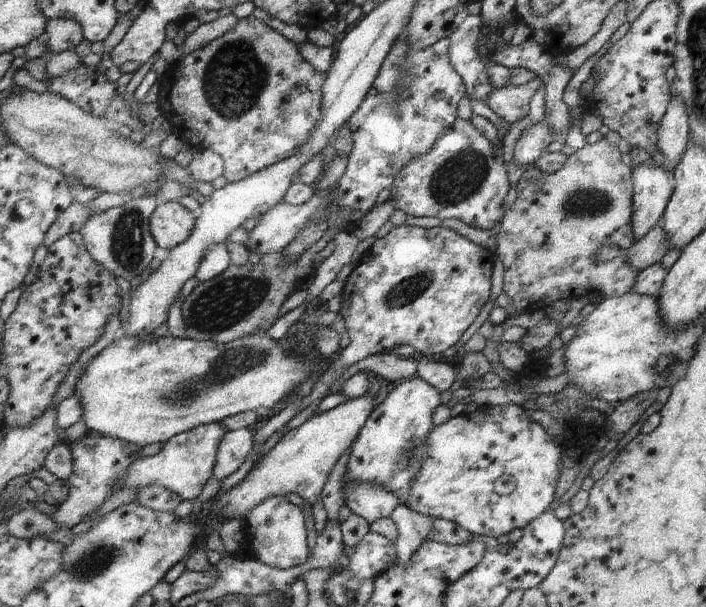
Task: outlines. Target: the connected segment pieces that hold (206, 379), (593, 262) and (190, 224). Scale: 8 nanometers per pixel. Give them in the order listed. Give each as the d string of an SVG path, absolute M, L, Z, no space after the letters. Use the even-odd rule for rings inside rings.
M251 335L231 343L197 341L173 336L139 340L124 336L98 354L83 370L75 394L83 400L83 418L88 430L139 447L153 443L167 443L182 433L202 425L222 422L243 412L255 412L259 407L270 407L297 391L307 379L319 384L331 370L322 371L307 355L286 356L279 342L263 336Z
M603 137L603 140L599 140L597 144L587 144L581 149L572 154L565 164L565 167L554 174L542 172L538 167L533 166L522 173L518 183L516 184L517 198L512 204L510 209L506 212L503 221L500 222L500 232L496 236L498 242L498 249L496 258L502 261L504 265L504 283L502 286L502 292L504 292L511 302L515 310L507 314L506 318L512 318L525 314L527 312L544 310L548 306L551 306L553 302L565 299L577 299L578 297L595 297L605 296L606 298L613 298L624 296L633 290L637 278L639 278L640 271L634 268L629 260L629 251L638 243L637 236L635 236L634 228L634 174L633 169L630 166L626 166L625 162L621 160L621 150L615 144L611 144L607 138ZM607 244L613 244L613 246L619 246L622 254L615 260L609 262L602 262L599 264L598 251L599 248L607 246Z
M171 201L155 210L150 228L157 245L171 251L191 239L195 224L195 216L187 208Z

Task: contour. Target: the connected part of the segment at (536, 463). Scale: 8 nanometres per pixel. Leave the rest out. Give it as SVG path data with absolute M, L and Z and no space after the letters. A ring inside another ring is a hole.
M502 405L496 407L479 406L478 411L470 414L468 411L462 413L458 417L450 418L445 424L440 426L435 426L431 428L431 435L427 438L427 450L429 450L429 456L423 460L422 468L419 470L418 476L415 476L413 484L411 484L411 494L407 498L406 505L426 516L431 516L431 518L441 518L446 519L456 524L459 524L462 528L473 532L473 534L478 536L487 535L490 537L499 538L503 534L510 535L511 532L515 530L524 530L530 523L534 523L538 520L544 513L550 511L549 506L553 504L555 496L557 496L558 491L558 481L562 475L562 458L563 458L563 447L557 438L551 436L541 424L537 424L529 412L525 412L521 405ZM505 478L503 482L514 482L515 489L508 496L503 496L503 494L497 494L495 490L495 482Z

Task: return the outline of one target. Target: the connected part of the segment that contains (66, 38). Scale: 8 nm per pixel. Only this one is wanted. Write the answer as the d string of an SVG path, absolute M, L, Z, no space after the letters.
M49 19L46 36L47 48L56 54L74 51L85 40L83 28L76 19Z

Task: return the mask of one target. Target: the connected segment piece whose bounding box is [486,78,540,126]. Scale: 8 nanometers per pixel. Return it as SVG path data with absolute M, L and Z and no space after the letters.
M535 78L529 84L495 88L495 92L489 96L486 104L492 114L497 114L509 125L515 126L526 121L529 104L539 88L539 81L539 78Z

